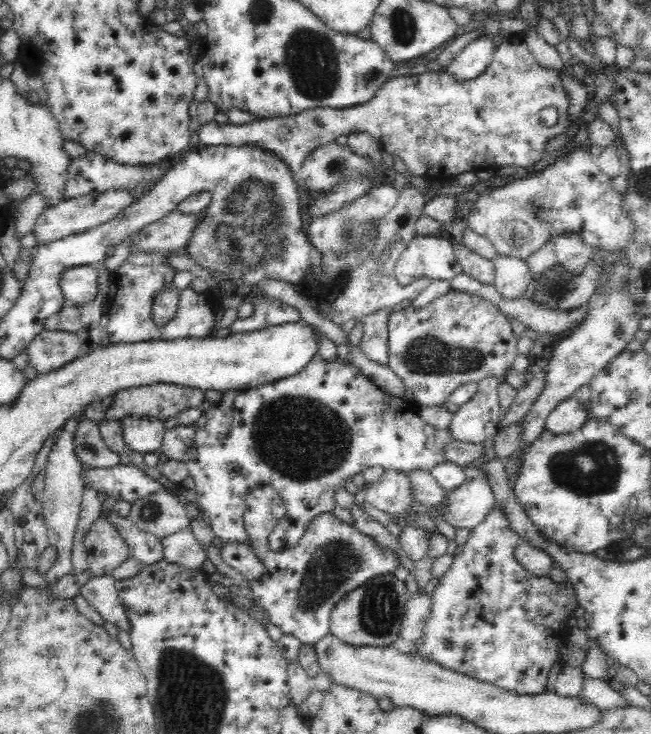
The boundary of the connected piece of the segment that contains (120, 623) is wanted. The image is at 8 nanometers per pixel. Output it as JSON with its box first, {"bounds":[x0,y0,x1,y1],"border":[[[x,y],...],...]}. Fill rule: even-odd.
{"bounds":[81,575,129,630],"border":[[[98,575],[92,577],[81,586],[81,594],[94,606],[103,620],[115,624],[119,629],[129,630],[129,620],[126,619],[124,605],[120,601],[116,588],[117,578],[114,575]]]}

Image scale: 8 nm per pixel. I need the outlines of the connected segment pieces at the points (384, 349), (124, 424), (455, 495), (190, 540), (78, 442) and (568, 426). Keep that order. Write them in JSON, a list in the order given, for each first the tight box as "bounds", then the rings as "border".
[{"bounds":[357,309,388,366],"border":[[[386,309],[363,316],[363,334],[357,343],[358,349],[368,357],[368,361],[386,366],[388,364],[388,314]]]},{"bounds":[118,416,166,453],"border":[[[124,416],[118,423],[130,451],[147,453],[160,448],[166,430],[163,421],[150,417]]]},{"bounds":[444,472,496,530],"border":[[[485,472],[467,480],[456,492],[447,492],[448,506],[444,510],[444,521],[458,529],[472,530],[486,520],[496,508],[496,498]]]},{"bounds":[160,528,206,571],"border":[[[186,528],[160,540],[163,558],[167,562],[184,567],[184,569],[201,571],[206,558],[203,544],[194,537],[192,530]]]},{"bounds":[74,418,120,468],"border":[[[81,418],[74,430],[74,453],[83,465],[92,468],[112,468],[120,462],[118,453],[112,452],[102,440],[99,425]]]},{"bounds":[544,397,588,435],"border":[[[568,397],[549,413],[544,428],[554,435],[575,433],[588,417],[588,405],[580,403],[574,397]]]}]

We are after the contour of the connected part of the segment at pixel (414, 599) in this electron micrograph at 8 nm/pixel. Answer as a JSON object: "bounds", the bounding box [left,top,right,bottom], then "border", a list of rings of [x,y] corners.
{"bounds":[399,592,430,642],"border":[[[417,592],[409,595],[401,623],[399,638],[416,642],[423,634],[423,628],[430,614],[430,595]]]}

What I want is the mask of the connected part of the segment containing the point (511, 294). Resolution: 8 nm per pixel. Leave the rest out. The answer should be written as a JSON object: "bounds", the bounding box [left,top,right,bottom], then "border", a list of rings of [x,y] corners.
{"bounds":[493,255,533,301],"border":[[[497,255],[493,260],[495,264],[494,287],[500,297],[510,301],[521,299],[533,280],[524,259],[512,256]]]}

